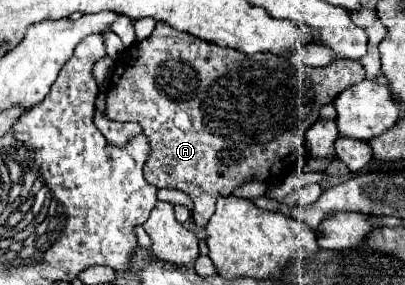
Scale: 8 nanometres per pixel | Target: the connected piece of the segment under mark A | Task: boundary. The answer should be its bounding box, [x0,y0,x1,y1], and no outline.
[105,23,365,227]

